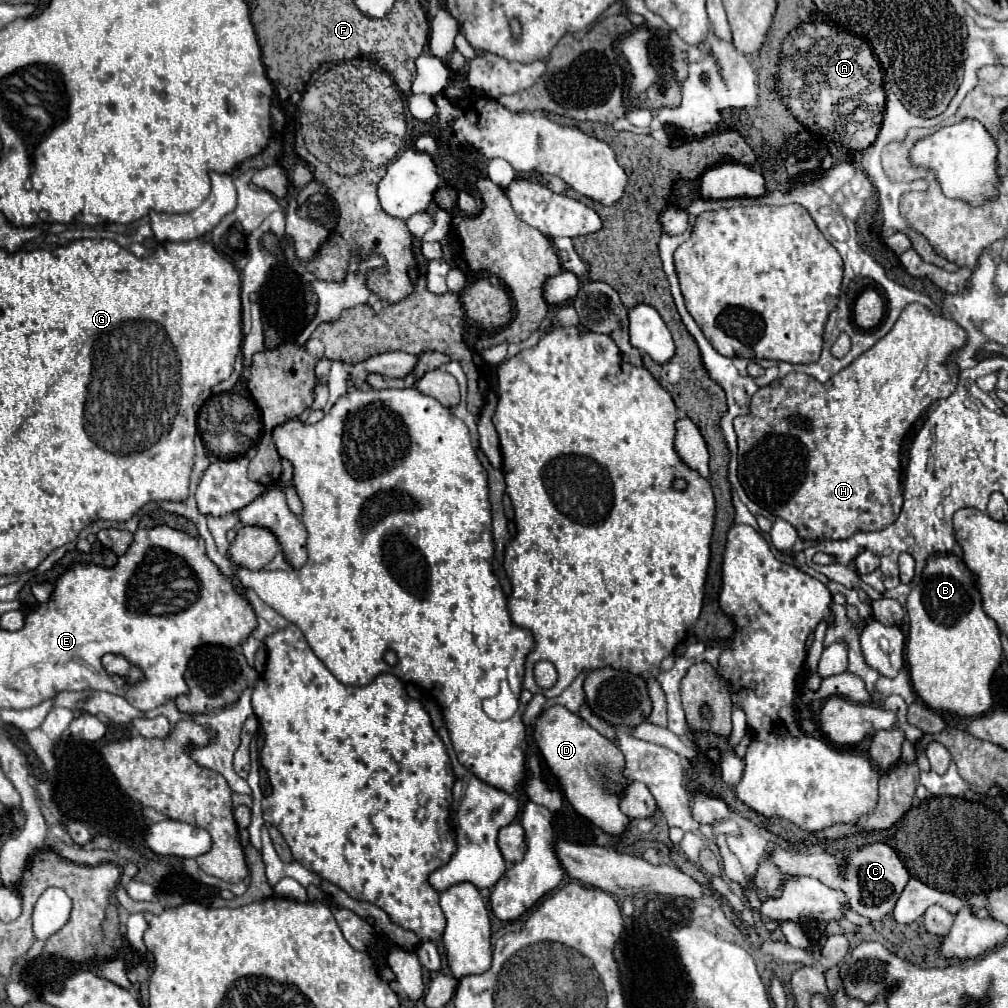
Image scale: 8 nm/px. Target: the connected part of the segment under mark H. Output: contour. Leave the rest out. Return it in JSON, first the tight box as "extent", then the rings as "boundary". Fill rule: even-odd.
{"extent":[734,304,968,540],"boundary":[[[908,304],[902,310],[900,318],[896,320],[894,328],[884,338],[880,338],[868,352],[864,352],[860,358],[856,358],[850,366],[846,366],[844,370],[834,374],[826,384],[818,382],[816,378],[812,378],[808,374],[790,372],[780,382],[758,388],[758,392],[754,394],[754,398],[750,402],[750,412],[746,416],[738,416],[734,420],[734,428],[736,428],[736,434],[738,434],[738,448],[740,448],[738,478],[740,478],[746,494],[758,506],[766,508],[776,518],[784,518],[786,522],[790,522],[796,528],[798,536],[804,538],[804,540],[846,540],[846,538],[850,538],[850,534],[856,534],[858,530],[864,530],[864,532],[884,530],[888,524],[892,524],[898,518],[900,508],[902,508],[902,492],[900,492],[900,444],[902,444],[902,438],[926,408],[930,408],[940,398],[948,398],[956,390],[960,370],[958,370],[958,366],[956,366],[956,362],[952,360],[950,354],[954,354],[958,348],[962,348],[966,344],[966,338],[968,336],[964,332],[964,328],[958,322],[946,318],[942,310],[930,310],[926,306]],[[924,368],[928,368],[928,382],[924,386],[916,386],[916,380],[920,378]],[[794,416],[810,420],[812,428],[808,428],[808,430],[798,428],[794,422],[790,422],[790,418],[794,418]]]}

